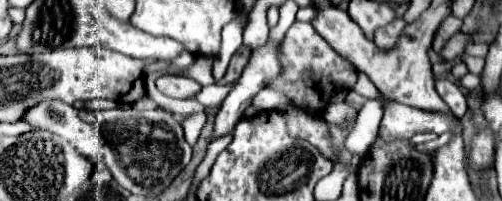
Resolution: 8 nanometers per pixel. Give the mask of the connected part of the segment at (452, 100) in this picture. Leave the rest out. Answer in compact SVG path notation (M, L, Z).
M441 77L441 79L437 79L435 89L437 89L437 93L441 95L441 99L451 107L451 111L461 119L461 117L465 115L465 111L467 111L465 93L461 91L461 87L459 87L457 83L453 83L453 81Z

